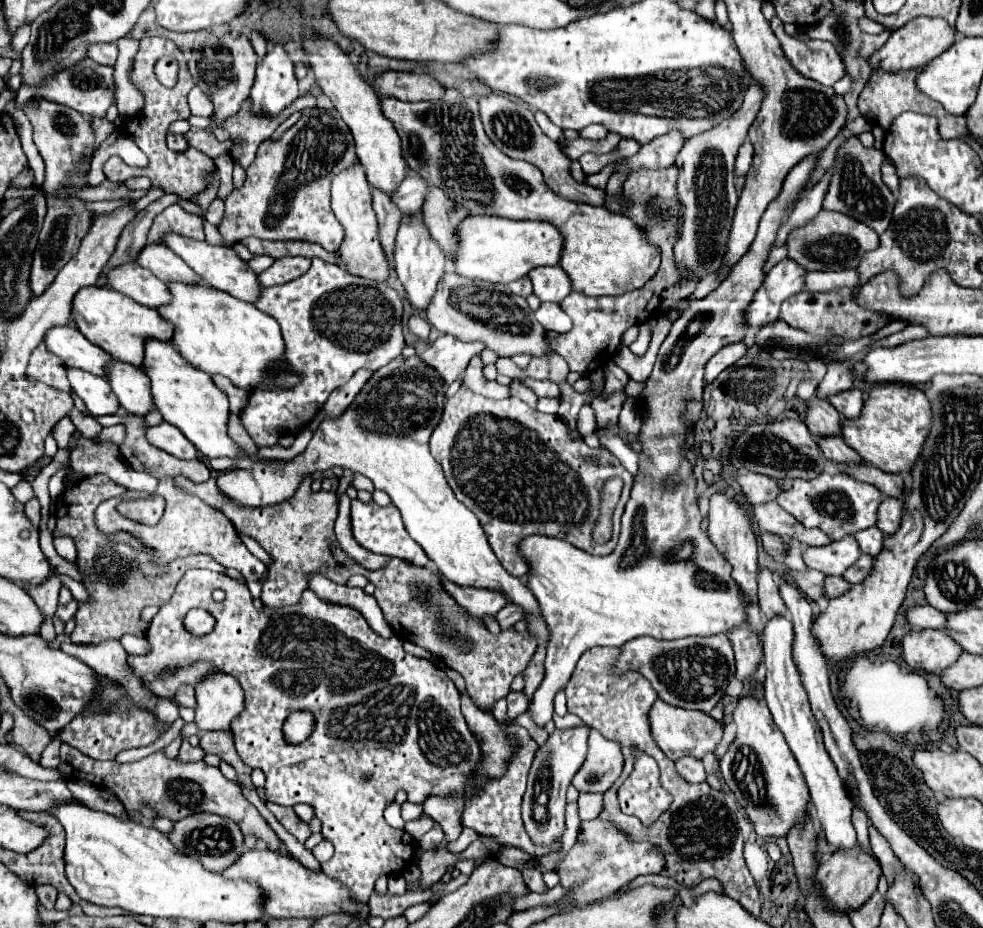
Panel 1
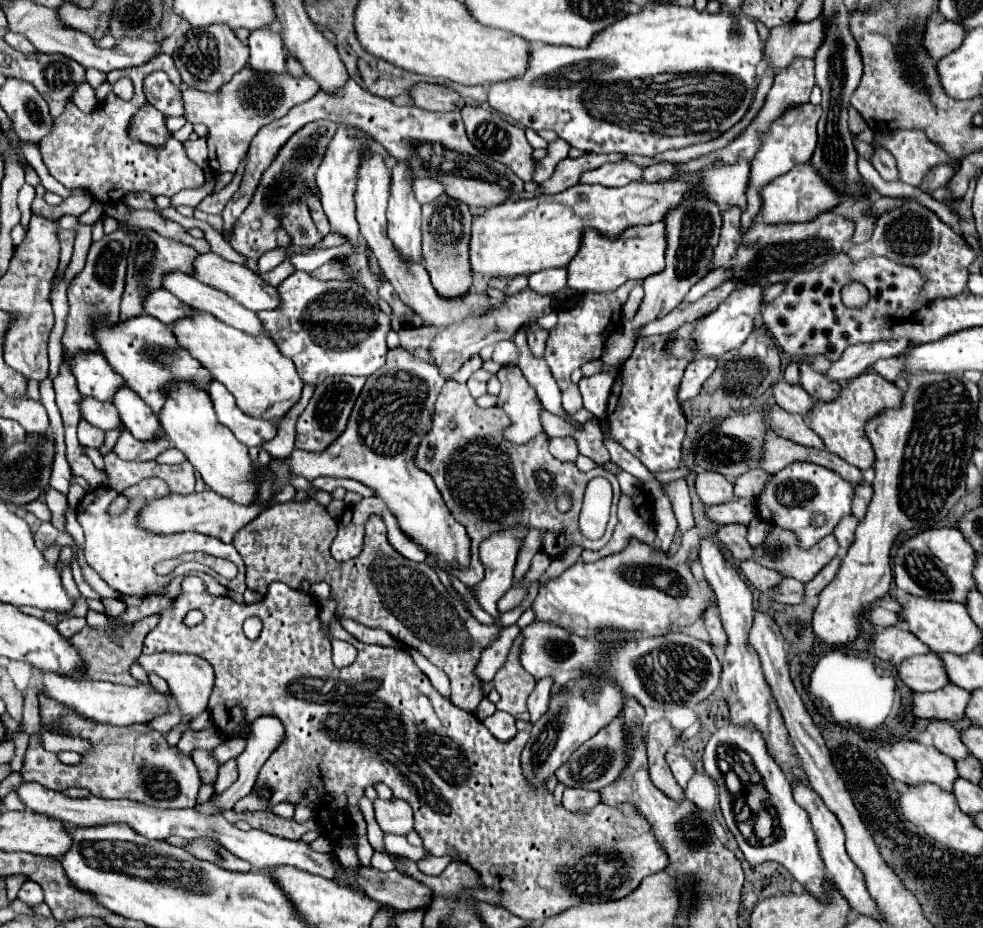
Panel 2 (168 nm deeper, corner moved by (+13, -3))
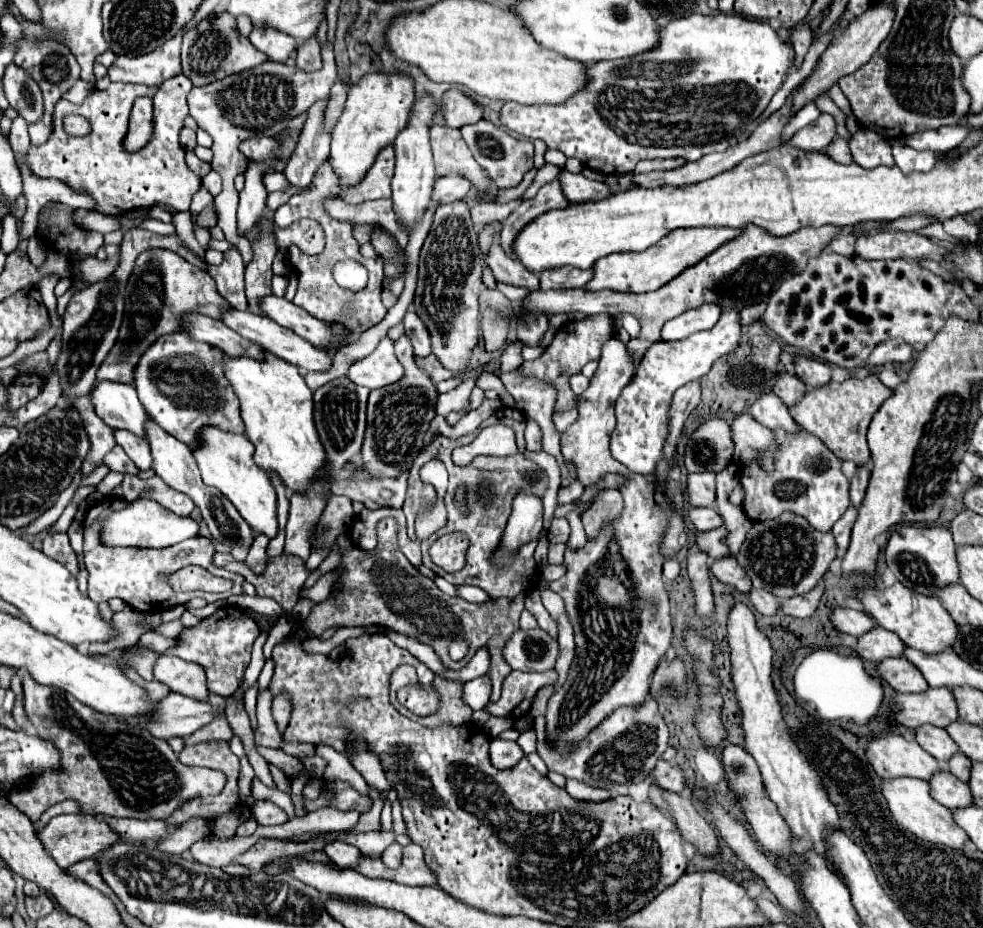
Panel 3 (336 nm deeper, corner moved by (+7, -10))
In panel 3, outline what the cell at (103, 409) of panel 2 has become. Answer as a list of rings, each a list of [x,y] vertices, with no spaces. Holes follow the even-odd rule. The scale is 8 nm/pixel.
[[[114,430],[116,442],[126,450],[130,460],[140,468],[140,470],[150,470],[152,468],[152,456],[150,456],[150,446],[144,438],[130,434],[130,430]]]

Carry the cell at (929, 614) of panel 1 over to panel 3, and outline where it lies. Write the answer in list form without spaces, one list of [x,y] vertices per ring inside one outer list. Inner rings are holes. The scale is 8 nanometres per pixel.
[[[838,608],[832,612],[832,624],[852,636],[862,636],[870,628],[876,626],[876,622],[864,612],[864,610],[850,610],[850,608]]]

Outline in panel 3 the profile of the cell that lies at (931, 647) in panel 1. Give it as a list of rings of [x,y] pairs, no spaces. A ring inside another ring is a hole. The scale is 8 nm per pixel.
[[[880,626],[860,636],[856,644],[856,652],[864,660],[872,662],[882,662],[882,658],[902,658],[902,650],[906,650],[906,644],[894,632],[888,632]]]

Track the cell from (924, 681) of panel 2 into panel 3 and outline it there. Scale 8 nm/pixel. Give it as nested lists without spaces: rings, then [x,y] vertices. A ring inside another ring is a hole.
[[[886,658],[878,662],[878,670],[882,680],[886,680],[896,692],[922,692],[928,690],[926,678],[916,666],[910,666],[906,658]]]

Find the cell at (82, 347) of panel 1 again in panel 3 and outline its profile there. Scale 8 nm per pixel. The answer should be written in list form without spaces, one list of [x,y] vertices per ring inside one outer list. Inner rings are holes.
[[[102,380],[92,388],[90,400],[96,414],[110,428],[126,428],[138,436],[144,436],[144,422],[148,414],[132,384]]]

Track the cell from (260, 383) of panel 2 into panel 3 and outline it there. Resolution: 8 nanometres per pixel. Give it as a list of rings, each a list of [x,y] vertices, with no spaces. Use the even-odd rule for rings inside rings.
[[[264,352],[262,360],[222,354],[222,368],[240,400],[240,416],[246,426],[244,434],[256,448],[254,462],[264,470],[278,472],[290,492],[306,490],[310,480],[322,474],[326,456],[314,428],[312,392],[300,370],[270,352]]]

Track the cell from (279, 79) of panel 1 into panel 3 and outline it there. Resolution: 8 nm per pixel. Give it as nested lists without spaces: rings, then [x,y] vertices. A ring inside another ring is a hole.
[[[254,28],[250,34],[250,42],[254,44],[254,48],[264,52],[270,62],[274,60],[280,64],[286,64],[286,60],[290,58],[290,54],[296,48],[294,38],[290,38],[288,34],[282,34],[278,30],[272,30],[272,28]]]

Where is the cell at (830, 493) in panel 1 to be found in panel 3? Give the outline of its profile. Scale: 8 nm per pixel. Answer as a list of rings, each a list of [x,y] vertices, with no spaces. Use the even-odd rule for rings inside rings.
[[[776,430],[776,440],[780,444],[780,452],[776,454],[776,466],[772,474],[766,474],[758,468],[758,464],[740,468],[740,482],[746,490],[744,512],[750,520],[768,520],[778,518],[778,514],[794,512],[804,516],[814,530],[830,532],[830,526],[838,518],[842,518],[844,510],[850,508],[850,482],[840,470],[840,460],[822,444],[816,436],[808,432],[800,432],[790,436],[782,430]]]

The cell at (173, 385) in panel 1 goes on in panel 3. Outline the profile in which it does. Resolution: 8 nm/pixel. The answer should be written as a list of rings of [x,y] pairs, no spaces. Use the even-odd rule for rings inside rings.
[[[202,426],[196,446],[192,446],[192,454],[198,462],[202,480],[208,486],[218,488],[236,506],[240,516],[256,534],[266,534],[268,538],[274,538],[278,532],[276,492],[270,484],[268,474],[252,460],[254,446],[250,444],[250,440],[244,434],[218,430],[216,426]]]

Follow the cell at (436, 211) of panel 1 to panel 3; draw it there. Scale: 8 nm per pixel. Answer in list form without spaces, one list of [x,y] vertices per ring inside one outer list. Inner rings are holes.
[[[464,200],[438,206],[420,252],[414,310],[430,330],[432,352],[450,370],[462,370],[478,342],[478,296],[484,288],[478,234]]]

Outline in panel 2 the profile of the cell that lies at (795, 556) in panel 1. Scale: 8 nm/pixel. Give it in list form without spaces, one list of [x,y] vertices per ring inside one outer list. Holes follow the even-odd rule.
[[[752,519],[748,525],[746,525],[746,535],[748,535],[748,543],[750,545],[760,545],[766,535],[768,535],[768,529],[770,529],[770,523],[766,521],[760,521],[760,519]]]

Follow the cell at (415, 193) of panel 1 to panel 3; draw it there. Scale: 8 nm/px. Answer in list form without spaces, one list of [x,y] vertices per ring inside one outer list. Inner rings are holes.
[[[448,174],[442,178],[436,178],[434,190],[432,190],[432,200],[436,204],[452,204],[456,200],[464,200],[470,192],[470,182],[464,176],[458,174]]]

